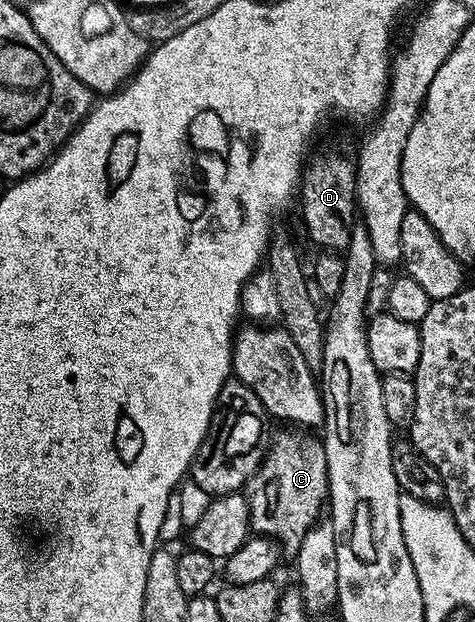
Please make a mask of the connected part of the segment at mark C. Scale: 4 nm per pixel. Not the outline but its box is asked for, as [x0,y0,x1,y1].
[244,434,330,557]

